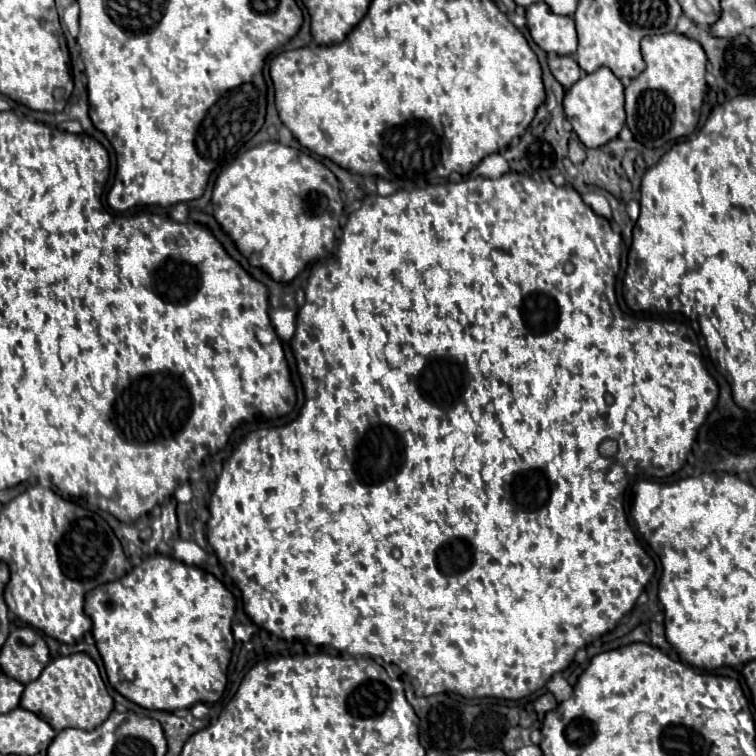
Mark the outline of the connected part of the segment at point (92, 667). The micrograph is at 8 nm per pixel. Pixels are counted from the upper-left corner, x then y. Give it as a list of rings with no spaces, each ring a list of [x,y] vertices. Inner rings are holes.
[[[78,652],[52,660],[44,668],[40,678],[24,688],[20,706],[46,720],[56,732],[64,728],[94,730],[110,716],[110,712],[114,710],[114,700],[108,694],[96,662],[88,654]]]

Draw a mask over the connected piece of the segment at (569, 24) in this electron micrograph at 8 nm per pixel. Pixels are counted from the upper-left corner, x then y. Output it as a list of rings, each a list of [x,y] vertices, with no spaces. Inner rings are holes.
[[[536,2],[526,8],[526,20],[532,40],[544,50],[554,54],[572,56],[578,48],[576,24],[570,16],[554,14],[546,2]]]

